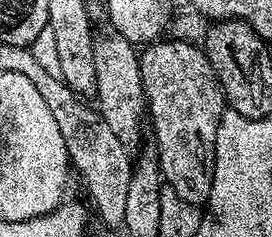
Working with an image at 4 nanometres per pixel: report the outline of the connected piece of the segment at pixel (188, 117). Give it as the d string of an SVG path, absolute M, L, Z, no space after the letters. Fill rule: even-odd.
M156 40L140 53L139 67L143 81L145 110L149 115L149 126L150 129L151 126L155 129L153 145L159 154L159 173L162 181L173 192L177 192L181 200L202 207L213 188L211 168L215 164L217 124L225 116L223 89L219 86L207 55L193 42Z

